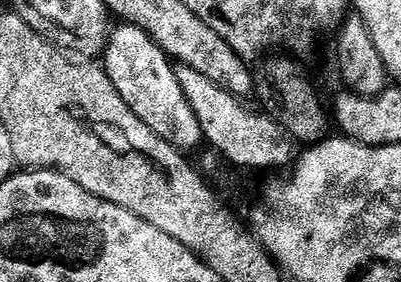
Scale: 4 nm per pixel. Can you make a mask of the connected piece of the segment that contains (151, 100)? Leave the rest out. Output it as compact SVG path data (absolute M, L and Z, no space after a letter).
M131 24L115 27L104 53L104 67L120 98L128 102L132 114L136 114L136 118L140 118L148 130L164 138L164 142L183 154L190 154L193 148L203 147L200 122L196 122L196 114L192 114L192 106L188 106L188 98L184 98L180 82L176 82L174 64L160 50L160 46L156 46L156 42L144 34L144 30Z

